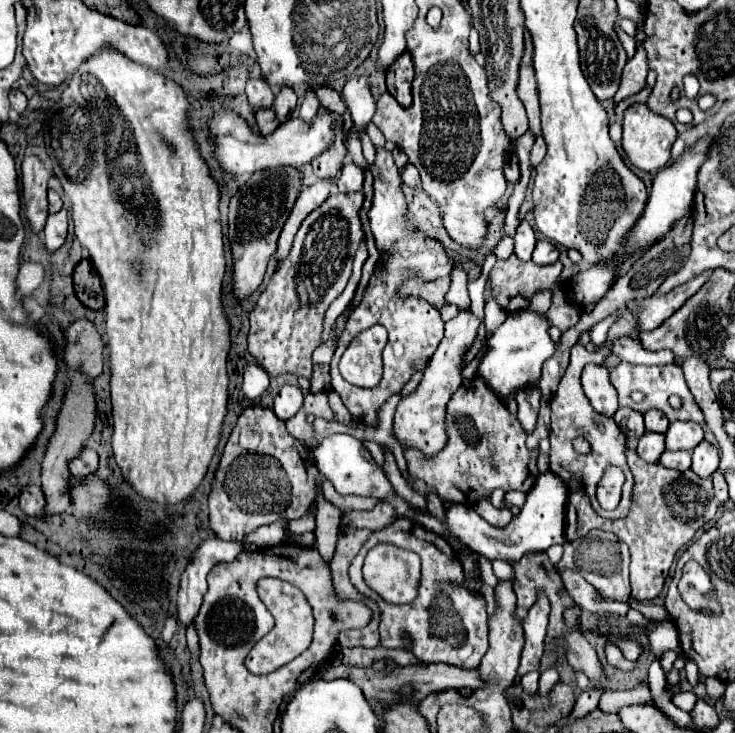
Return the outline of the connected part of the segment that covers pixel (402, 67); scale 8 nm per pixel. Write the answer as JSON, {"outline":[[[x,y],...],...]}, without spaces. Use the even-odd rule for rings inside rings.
{"outline":[[[402,52],[392,66],[386,70],[388,92],[402,104],[410,104],[410,84],[414,80],[414,64],[410,52]]]}

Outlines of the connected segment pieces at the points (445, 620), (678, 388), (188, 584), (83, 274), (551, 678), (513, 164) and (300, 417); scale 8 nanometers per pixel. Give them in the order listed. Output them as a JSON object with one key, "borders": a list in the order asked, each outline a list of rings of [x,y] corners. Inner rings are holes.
{"borders":[[[[394,520],[388,528],[374,532],[370,540],[362,546],[358,556],[350,564],[350,582],[358,588],[358,592],[374,598],[382,610],[380,622],[380,638],[384,648],[404,648],[412,652],[424,666],[444,662],[450,666],[458,666],[464,670],[478,668],[480,660],[489,648],[488,642],[488,614],[486,600],[480,594],[466,590],[466,574],[462,568],[460,558],[456,556],[454,548],[442,538],[436,536],[422,526],[410,520]],[[374,544],[392,544],[406,550],[416,552],[422,558],[422,576],[418,582],[418,596],[410,604],[388,604],[364,582],[362,578],[362,564],[368,548]],[[402,634],[406,634],[406,638]]],[[[622,360],[618,366],[610,368],[610,382],[618,390],[618,402],[620,402],[620,406],[630,406],[630,408],[634,408],[640,414],[656,408],[656,410],[662,410],[670,422],[674,422],[674,420],[692,420],[692,422],[698,422],[698,424],[704,426],[704,414],[698,408],[698,404],[694,402],[688,386],[684,382],[682,368],[678,364],[668,364],[668,366],[634,366],[634,364],[628,364],[628,362]],[[636,390],[644,394],[644,400],[640,404],[636,404],[636,402],[630,400],[630,392],[636,392]],[[672,394],[678,394],[682,398],[684,404],[682,404],[680,410],[670,408],[668,398]]],[[[220,538],[202,540],[200,546],[192,552],[178,588],[178,622],[188,628],[202,604],[206,594],[206,576],[212,566],[220,562],[232,562],[244,550],[258,550],[256,544],[242,544],[242,542],[226,542]]],[[[82,260],[74,270],[74,290],[78,300],[90,310],[104,308],[104,296],[100,288],[100,278],[96,276],[90,260]]],[[[550,668],[544,671],[541,674],[539,680],[539,690],[538,693],[541,696],[547,696],[551,690],[558,684],[558,682],[562,682],[562,678],[560,678],[560,674],[554,670],[554,668]]],[[[510,156],[504,162],[504,178],[508,184],[514,184],[518,180],[518,158],[516,156]]],[[[300,410],[298,414],[294,414],[292,418],[286,420],[286,428],[288,428],[288,434],[294,436],[296,440],[304,442],[306,446],[312,446],[314,444],[314,432],[312,432],[312,424],[306,422],[306,412]]]]}

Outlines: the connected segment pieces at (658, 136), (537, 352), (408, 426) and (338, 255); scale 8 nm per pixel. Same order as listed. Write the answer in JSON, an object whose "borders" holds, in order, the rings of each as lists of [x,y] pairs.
{"borders":[[[[636,102],[632,104],[626,112],[624,112],[624,136],[622,136],[622,146],[630,158],[630,162],[638,168],[638,170],[644,170],[644,172],[650,172],[654,174],[656,168],[662,168],[668,160],[670,160],[670,148],[676,140],[676,128],[674,124],[652,112],[648,108],[646,102]]],[[[518,310],[508,312],[502,326],[498,326],[486,340],[486,352],[478,362],[476,376],[484,380],[484,384],[506,402],[508,396],[520,392],[522,388],[536,386],[542,376],[542,364],[554,354],[554,340],[548,334],[550,320],[546,314]]],[[[460,312],[454,320],[450,320],[444,326],[444,338],[428,362],[424,380],[420,382],[420,386],[414,392],[410,392],[406,398],[402,398],[402,402],[396,408],[394,436],[398,438],[402,448],[416,448],[422,452],[424,458],[434,458],[448,442],[446,406],[448,406],[452,394],[462,384],[462,376],[460,376],[460,368],[458,368],[460,358],[472,346],[474,338],[476,338],[478,324],[480,324],[480,320],[474,314]]],[[[332,192],[324,204],[312,210],[294,240],[288,258],[274,272],[256,308],[250,312],[248,354],[272,376],[312,376],[312,352],[320,344],[322,318],[328,306],[342,294],[352,272],[352,260],[362,240],[360,208],[362,192]]]]}

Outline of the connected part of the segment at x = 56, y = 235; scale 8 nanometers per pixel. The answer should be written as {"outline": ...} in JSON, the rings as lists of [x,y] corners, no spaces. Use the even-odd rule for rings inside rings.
{"outline":[[[62,208],[60,212],[50,214],[48,216],[48,222],[44,226],[44,242],[46,242],[46,248],[50,252],[58,250],[64,244],[64,240],[66,240],[66,232],[68,232],[68,220],[66,220],[66,210]]]}

